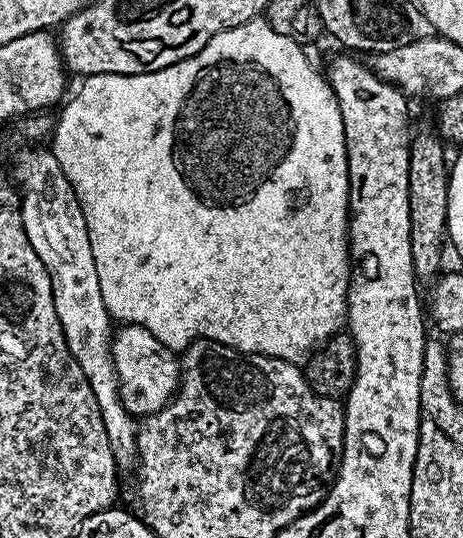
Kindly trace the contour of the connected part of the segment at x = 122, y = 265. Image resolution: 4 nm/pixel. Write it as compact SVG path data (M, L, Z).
M265 19L245 21L243 25L237 25L231 29L225 29L201 49L196 55L176 63L172 67L164 67L160 71L141 73L140 75L120 75L119 73L105 73L104 75L92 75L85 78L78 89L78 94L67 100L61 106L62 114L52 129L54 145L52 151L64 171L68 175L68 183L76 191L76 199L84 211L84 219L88 227L88 239L92 243L92 259L96 259L96 275L100 275L100 295L104 295L104 307L108 307L111 318L115 322L128 325L142 325L160 343L164 343L175 351L185 351L193 341L205 339L219 341L222 345L228 345L237 349L239 353L259 353L265 357L279 357L285 361L301 362L303 358L314 352L323 343L330 340L335 333L339 332L347 324L346 296L350 290L350 243L348 240L348 214L350 211L350 180L348 179L348 155L346 154L346 136L344 135L344 123L340 115L338 101L330 89L330 82L321 72L318 73L310 66L306 58L307 50L298 42L272 31L272 27Z

